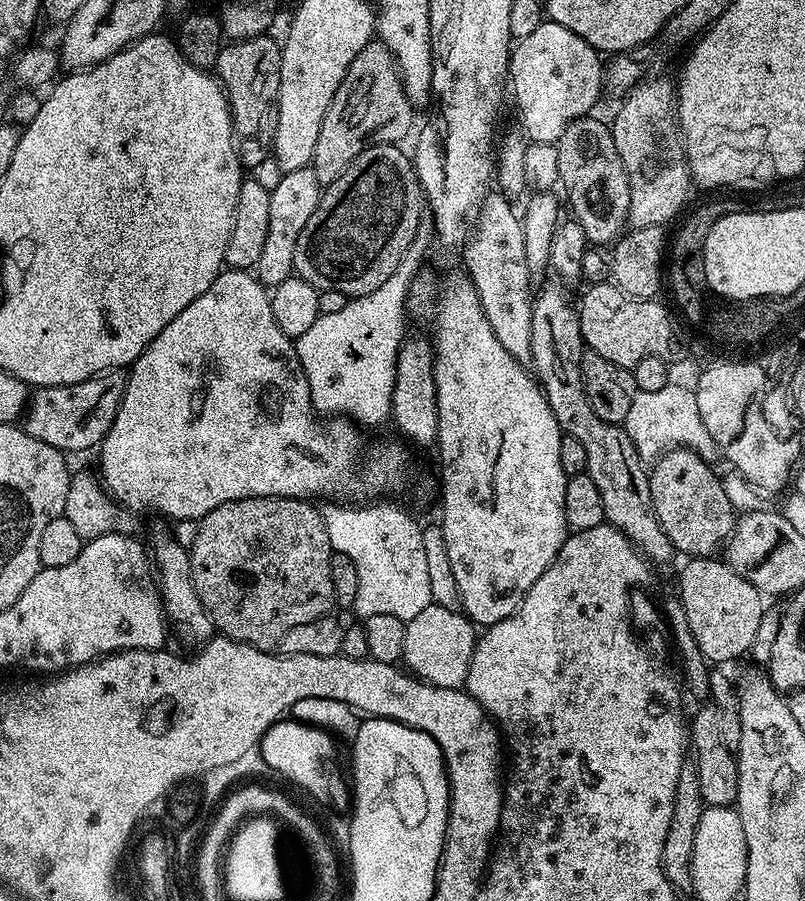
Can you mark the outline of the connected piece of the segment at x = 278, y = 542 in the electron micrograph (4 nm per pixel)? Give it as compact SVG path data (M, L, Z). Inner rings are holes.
M255 496L242 498L234 502L226 502L214 510L210 510L195 525L196 533L192 536L190 551L192 554L192 569L194 570L194 590L198 590L198 598L202 598L202 606L210 614L215 631L222 636L229 636L243 644L260 648L264 652L273 651L282 642L282 634L294 626L302 626L302 622L314 622L314 618L322 618L333 611L336 604L334 582L330 578L330 562L333 550L330 546L330 534L326 534L324 518L319 507L304 498L294 496Z

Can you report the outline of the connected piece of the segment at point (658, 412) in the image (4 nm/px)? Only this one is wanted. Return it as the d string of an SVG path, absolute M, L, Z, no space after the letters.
M676 382L662 386L662 390L646 390L636 392L634 402L630 402L630 411L626 413L623 428L634 442L634 450L638 450L640 459L645 462L655 461L670 448L691 448L692 451L709 462L715 461L718 449L710 430L706 430L706 422L702 422L702 414L698 414L698 402L695 391L691 387L683 388Z

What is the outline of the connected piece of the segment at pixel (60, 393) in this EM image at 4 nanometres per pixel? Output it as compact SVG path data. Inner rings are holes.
M123 371L100 372L73 384L55 384L49 388L37 387L31 393L28 407L22 417L22 427L34 438L54 446L65 454L84 452L87 448L95 449L104 440L118 406L124 397L127 375Z

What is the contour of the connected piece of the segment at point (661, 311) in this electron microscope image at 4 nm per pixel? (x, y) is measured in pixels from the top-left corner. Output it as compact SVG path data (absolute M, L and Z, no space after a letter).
M611 282L588 284L585 289L580 304L578 300L578 311L582 338L591 351L629 370L642 362L642 358L653 356L675 362L683 354L685 341L681 327L677 321L676 324L672 321L671 314L659 304L659 299L639 300L627 296Z

